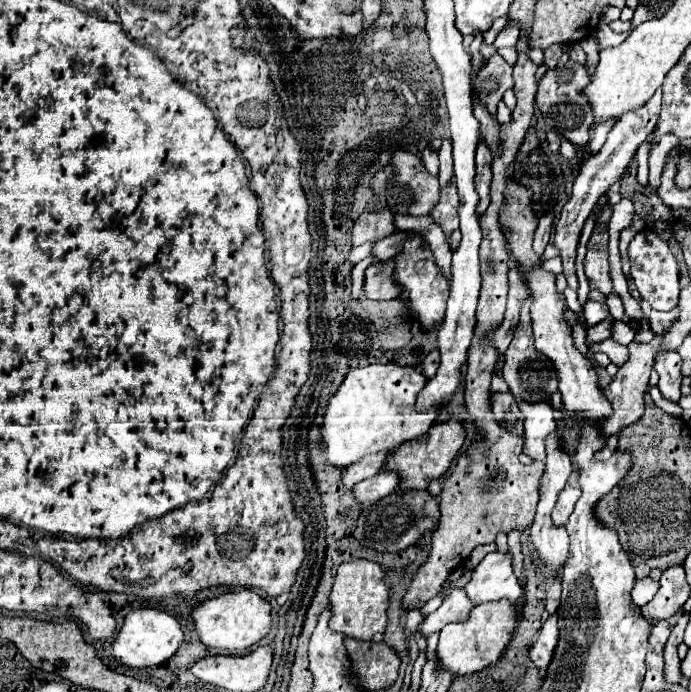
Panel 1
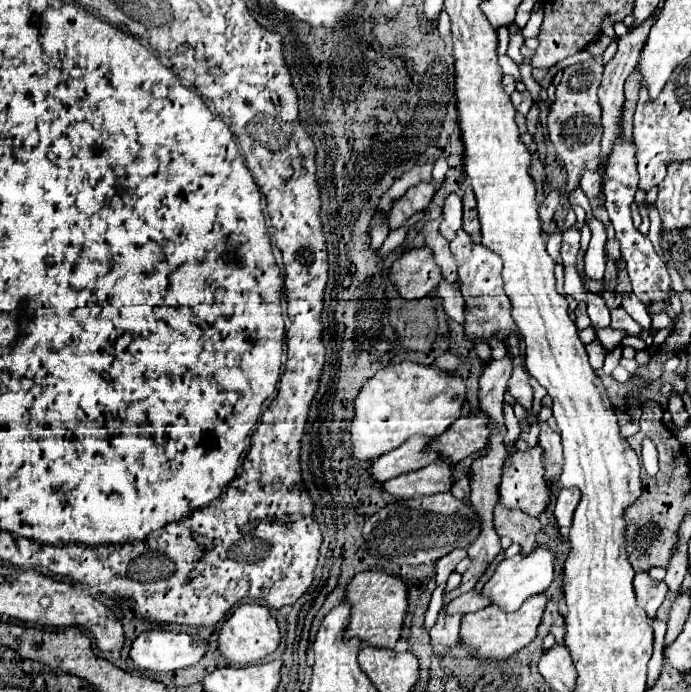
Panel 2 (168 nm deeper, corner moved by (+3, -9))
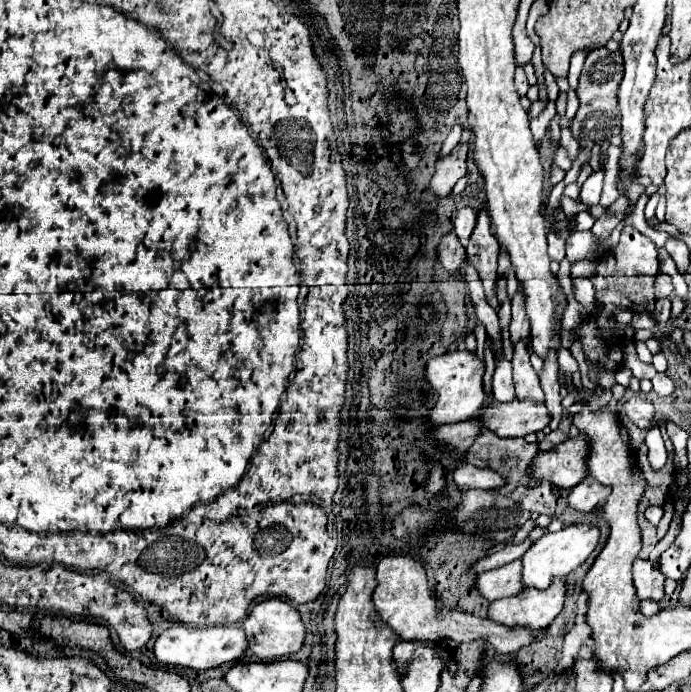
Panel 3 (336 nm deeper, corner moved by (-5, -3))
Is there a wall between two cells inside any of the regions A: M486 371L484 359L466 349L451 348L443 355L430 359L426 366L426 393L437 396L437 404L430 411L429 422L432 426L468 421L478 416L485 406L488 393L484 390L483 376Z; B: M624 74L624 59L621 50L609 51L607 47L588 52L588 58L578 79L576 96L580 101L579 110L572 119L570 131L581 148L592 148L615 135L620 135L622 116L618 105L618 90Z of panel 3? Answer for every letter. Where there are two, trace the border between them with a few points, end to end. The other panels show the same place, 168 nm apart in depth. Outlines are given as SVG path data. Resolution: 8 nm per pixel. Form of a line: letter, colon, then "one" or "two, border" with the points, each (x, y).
A: one
B: one

